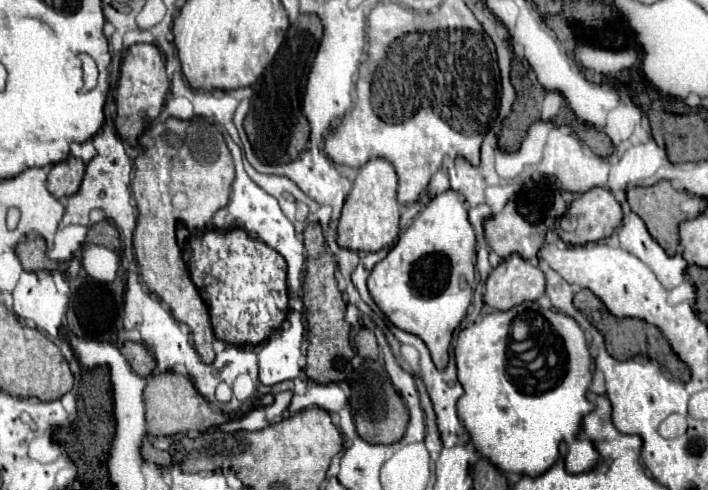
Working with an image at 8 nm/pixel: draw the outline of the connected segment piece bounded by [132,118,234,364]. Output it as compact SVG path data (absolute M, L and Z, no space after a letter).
M170 118L149 127L147 133L151 136L145 138L155 135L161 138L152 140L152 144L148 144L148 148L134 160L132 194L140 212L138 226L134 230L134 252L140 264L140 276L146 288L156 292L156 296L168 304L172 314L192 330L194 346L200 358L210 364L214 360L214 332L210 326L208 306L186 272L168 274L168 254L162 246L176 244L176 222L188 222L188 228L196 232L208 228L212 216L228 204L230 186L234 180L234 162L222 132L206 118L188 121Z

